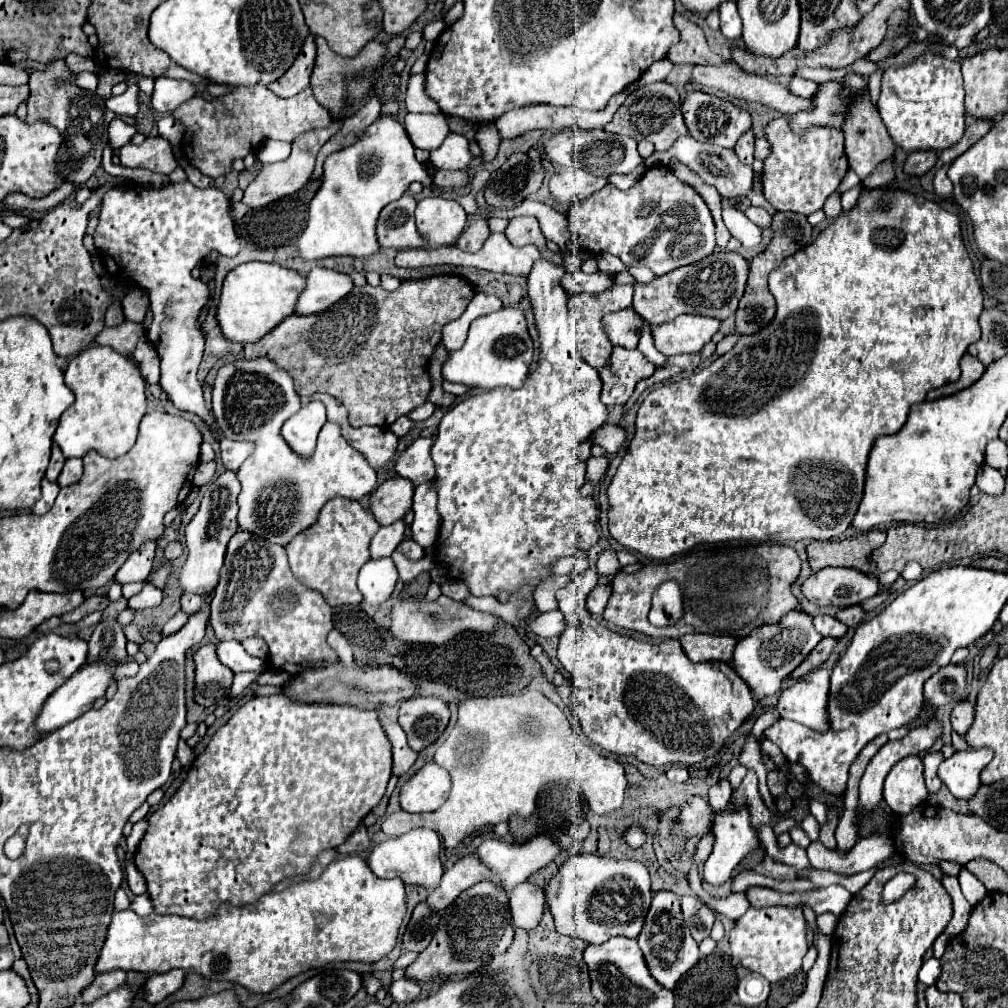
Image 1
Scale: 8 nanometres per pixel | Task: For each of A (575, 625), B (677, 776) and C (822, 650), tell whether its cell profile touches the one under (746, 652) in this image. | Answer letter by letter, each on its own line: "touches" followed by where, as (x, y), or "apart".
A: touches (744, 680)
B: apart
C: touches (806, 657)

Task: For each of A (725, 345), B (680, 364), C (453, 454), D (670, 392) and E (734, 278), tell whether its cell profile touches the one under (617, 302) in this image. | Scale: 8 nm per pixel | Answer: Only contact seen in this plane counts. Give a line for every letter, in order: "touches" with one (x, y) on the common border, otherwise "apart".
A: apart
B: apart
C: touches (585, 360)
D: apart
E: touches (632, 295)

